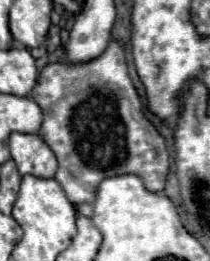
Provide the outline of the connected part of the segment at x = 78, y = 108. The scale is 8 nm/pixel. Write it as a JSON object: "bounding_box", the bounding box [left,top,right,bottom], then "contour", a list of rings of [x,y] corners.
{"bounding_box":[32,41,168,205],"contour":[[[110,41],[108,49],[88,63],[46,65],[32,91],[32,99],[44,113],[40,139],[58,159],[54,179],[62,185],[72,205],[92,203],[100,181],[126,173],[142,177],[152,193],[164,191],[168,175],[164,137],[144,117],[140,97],[126,71],[124,51],[116,41]]]}

